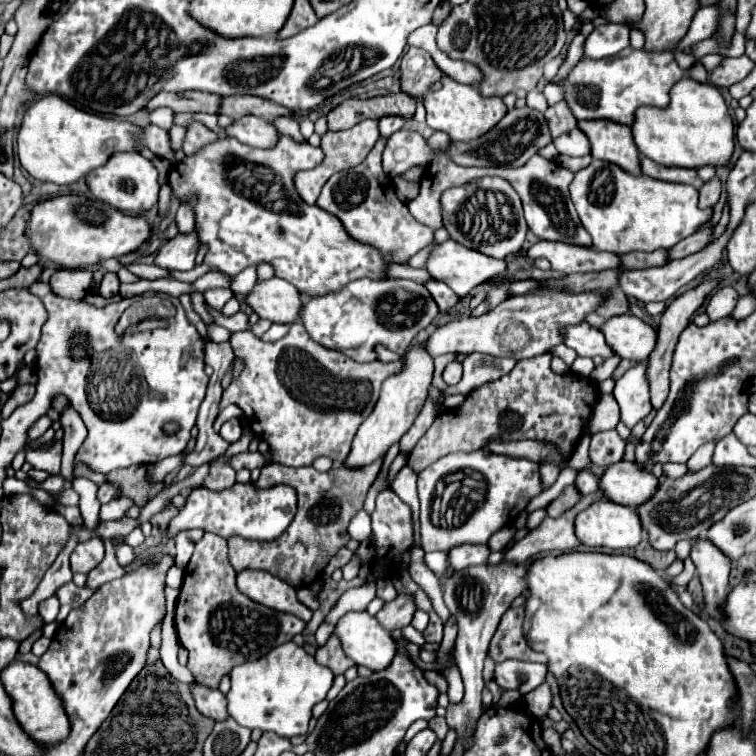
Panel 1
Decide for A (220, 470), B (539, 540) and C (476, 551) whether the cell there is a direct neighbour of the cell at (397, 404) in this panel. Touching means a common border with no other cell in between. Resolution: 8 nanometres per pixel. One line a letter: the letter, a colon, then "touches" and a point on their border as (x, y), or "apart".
A: apart
B: apart
C: apart

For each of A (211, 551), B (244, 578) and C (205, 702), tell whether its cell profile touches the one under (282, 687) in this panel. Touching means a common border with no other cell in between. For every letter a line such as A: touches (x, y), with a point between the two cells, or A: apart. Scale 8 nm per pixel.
A: touches (258, 657)
B: apart
C: touches (226, 705)

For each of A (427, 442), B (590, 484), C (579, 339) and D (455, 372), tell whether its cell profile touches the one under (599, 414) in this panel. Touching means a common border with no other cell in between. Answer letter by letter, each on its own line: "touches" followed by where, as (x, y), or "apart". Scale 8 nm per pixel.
A: touches (593, 408)
B: apart
C: apart
D: apart

